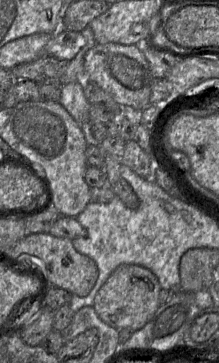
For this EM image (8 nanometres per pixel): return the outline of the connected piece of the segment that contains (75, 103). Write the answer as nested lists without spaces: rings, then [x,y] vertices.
[[[78,82],[64,84],[59,103],[67,110],[72,118],[81,125],[87,144],[100,144],[92,134],[91,122],[88,121],[89,105],[85,91]]]

